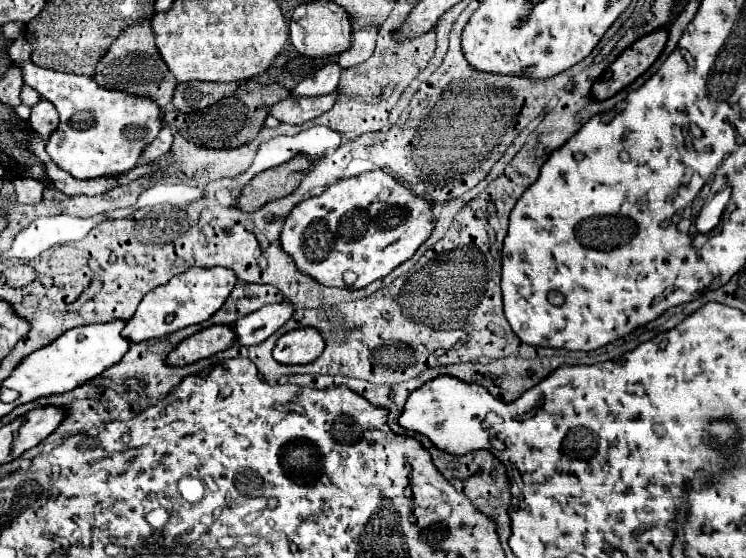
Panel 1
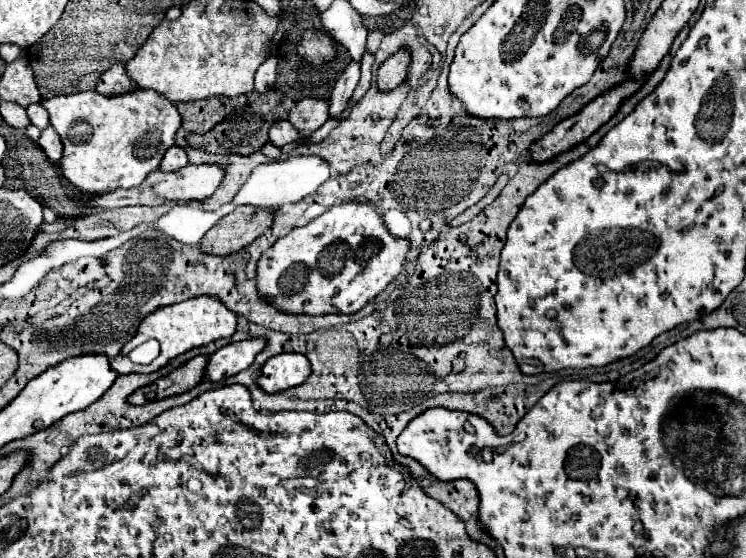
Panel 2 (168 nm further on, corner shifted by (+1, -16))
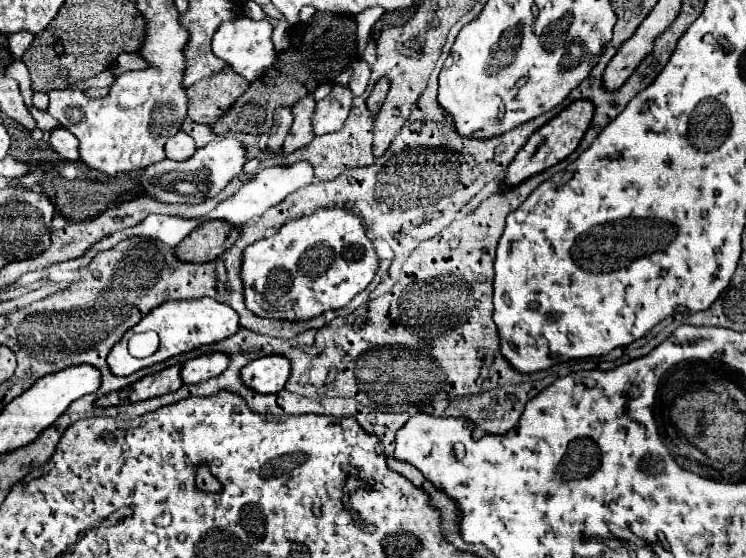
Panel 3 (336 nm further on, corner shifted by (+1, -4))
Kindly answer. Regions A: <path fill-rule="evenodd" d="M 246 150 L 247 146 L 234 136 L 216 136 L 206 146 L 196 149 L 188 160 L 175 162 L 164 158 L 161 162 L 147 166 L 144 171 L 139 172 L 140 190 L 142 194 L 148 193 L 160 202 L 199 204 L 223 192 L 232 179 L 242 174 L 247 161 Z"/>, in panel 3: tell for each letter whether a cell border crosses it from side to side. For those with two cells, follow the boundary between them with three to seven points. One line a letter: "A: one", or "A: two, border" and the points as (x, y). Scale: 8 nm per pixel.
A: one

